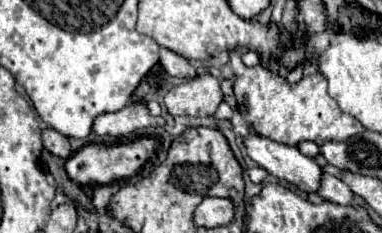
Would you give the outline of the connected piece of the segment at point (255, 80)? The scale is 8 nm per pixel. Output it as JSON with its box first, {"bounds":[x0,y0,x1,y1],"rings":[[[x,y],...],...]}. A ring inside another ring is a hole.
{"bounds":[231,54,365,146],"rings":[[[239,54],[231,56],[231,68],[235,72],[235,96],[239,106],[245,104],[245,108],[239,108],[247,124],[255,128],[259,136],[271,138],[281,144],[295,146],[301,140],[313,140],[315,144],[323,144],[325,140],[347,140],[355,134],[365,132],[365,126],[355,118],[347,116],[337,102],[327,94],[327,80],[321,74],[309,76],[295,86],[289,86],[285,78],[279,74],[273,74],[265,66],[257,64],[253,68],[247,68],[241,62]]]}

